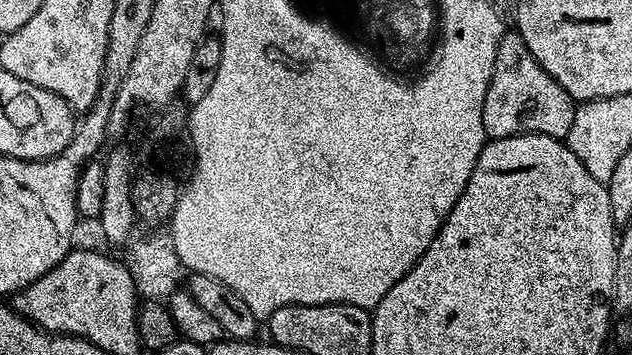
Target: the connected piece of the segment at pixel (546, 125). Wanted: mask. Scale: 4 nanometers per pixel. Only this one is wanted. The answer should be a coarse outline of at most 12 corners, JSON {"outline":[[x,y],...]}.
{"outline":[[515,30],[500,39],[485,137],[564,140],[577,101]]}

